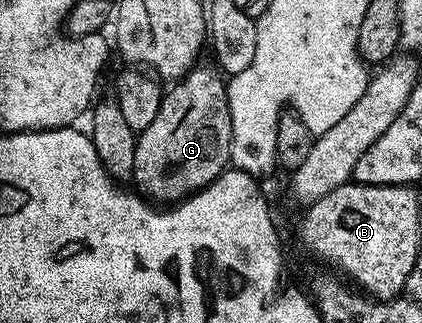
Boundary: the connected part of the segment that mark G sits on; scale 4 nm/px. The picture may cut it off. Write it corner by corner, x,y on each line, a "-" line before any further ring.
202,65
194,66
193,70
187,72
185,78
174,82
173,87
164,92
161,104
159,105
159,113
155,113
155,121
151,121
151,125
147,125
147,129
143,129
137,137
135,145
135,165
133,166
132,182
135,184
136,190
142,196
148,197
153,201
161,201
157,199
173,199
169,201
180,201
188,196
194,195
197,191
201,191
207,185
211,185
218,177
224,173
230,166
231,160
231,109
229,108
229,89
226,80
223,78
222,72
216,66
201,67

